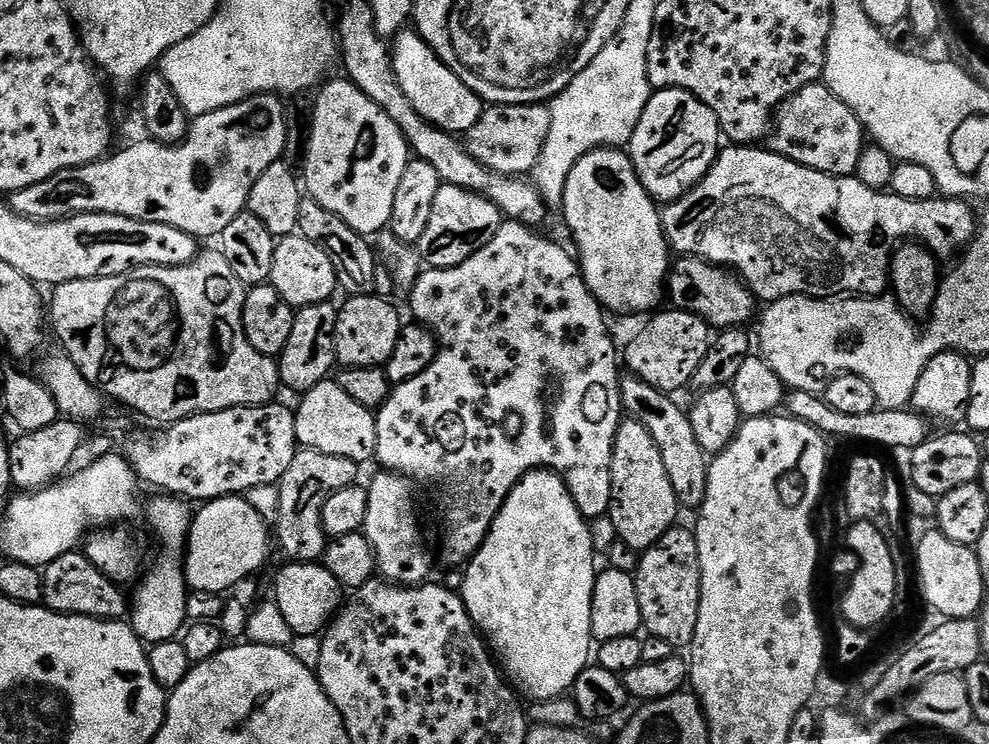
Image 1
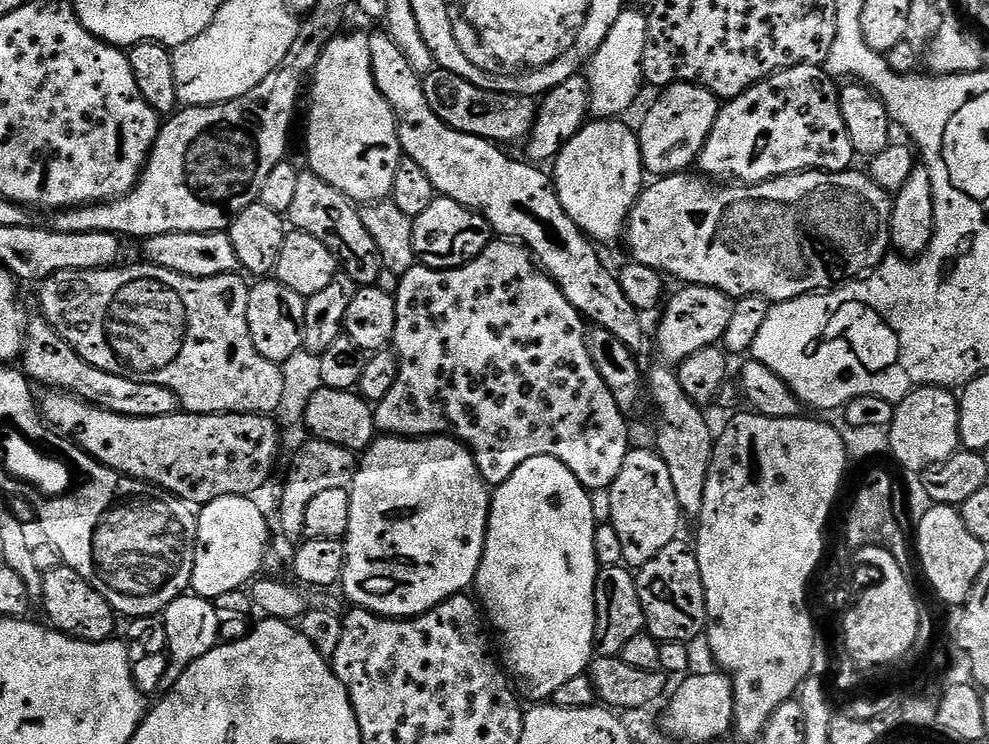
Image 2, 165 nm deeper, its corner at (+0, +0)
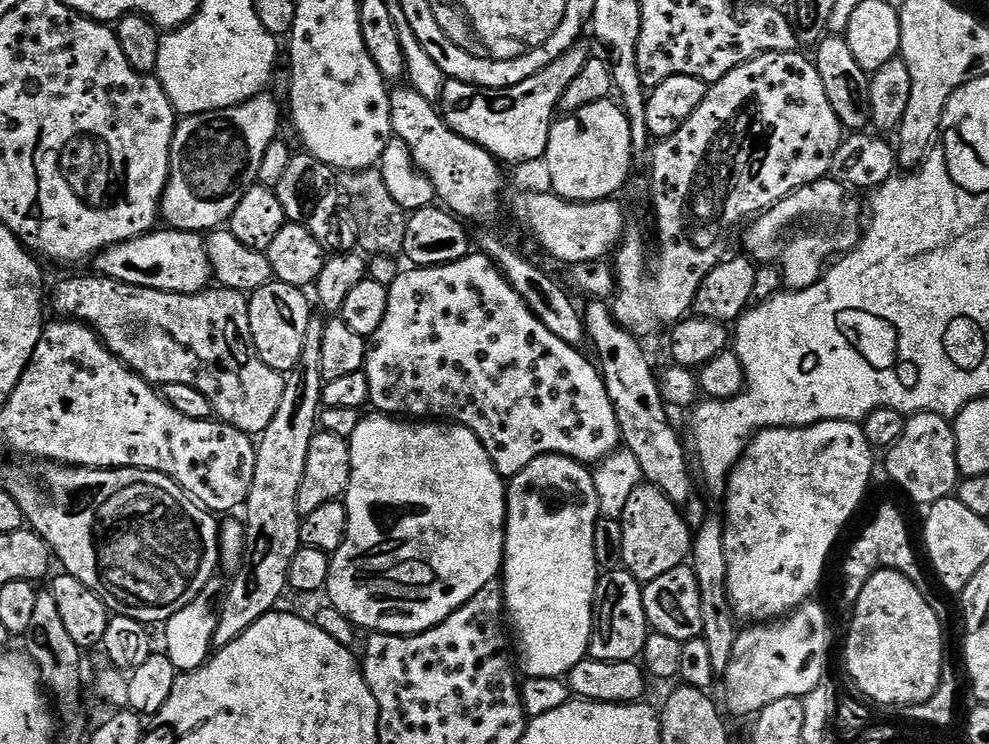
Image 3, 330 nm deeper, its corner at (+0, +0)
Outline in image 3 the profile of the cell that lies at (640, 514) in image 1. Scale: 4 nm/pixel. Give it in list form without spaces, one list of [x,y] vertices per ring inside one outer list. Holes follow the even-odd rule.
[[[640,483],[624,503],[624,512],[618,519],[622,526],[623,567],[635,580],[662,578],[662,574],[670,574],[670,570],[681,567],[693,555],[694,532],[688,529],[685,513],[654,484]]]

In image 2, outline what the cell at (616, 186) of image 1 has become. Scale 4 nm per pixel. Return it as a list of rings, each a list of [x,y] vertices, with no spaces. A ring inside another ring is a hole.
[[[596,118],[585,123],[554,161],[557,196],[566,214],[587,237],[600,244],[612,244],[625,235],[632,207],[646,187],[639,135],[624,122],[620,118]]]

